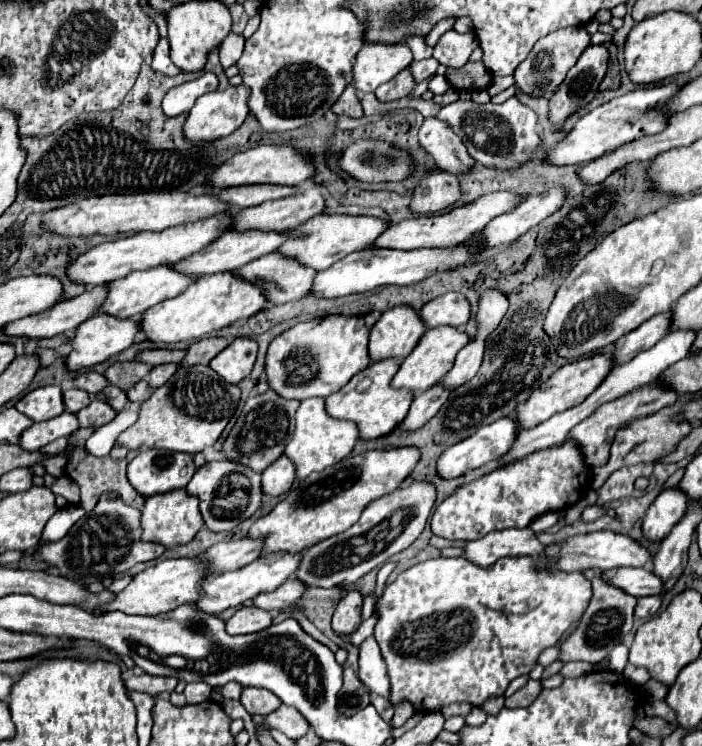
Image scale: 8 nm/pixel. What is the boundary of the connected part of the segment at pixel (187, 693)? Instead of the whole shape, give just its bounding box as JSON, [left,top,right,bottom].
[183,681,212,704]

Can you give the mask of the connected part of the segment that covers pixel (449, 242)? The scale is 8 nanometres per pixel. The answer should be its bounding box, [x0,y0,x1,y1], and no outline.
[372,192,518,250]

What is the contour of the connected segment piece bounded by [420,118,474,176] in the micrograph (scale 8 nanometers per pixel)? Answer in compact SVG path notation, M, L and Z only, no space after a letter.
M426 118L420 126L420 144L430 152L440 168L446 168L454 176L462 176L474 160L468 156L466 146L460 136L450 130L450 126L438 118Z

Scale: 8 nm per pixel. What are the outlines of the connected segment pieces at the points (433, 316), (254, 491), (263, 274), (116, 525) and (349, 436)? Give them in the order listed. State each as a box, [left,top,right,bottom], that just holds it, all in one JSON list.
[[420,292,470,328],[186,460,262,532],[232,252,316,304],[38,492,164,584],[284,398,358,478]]

